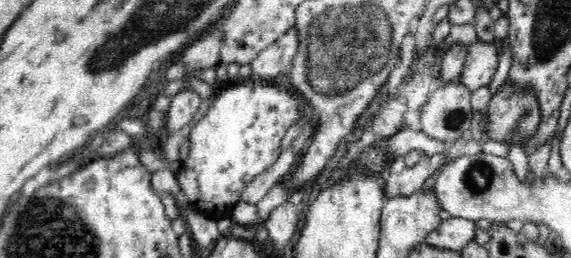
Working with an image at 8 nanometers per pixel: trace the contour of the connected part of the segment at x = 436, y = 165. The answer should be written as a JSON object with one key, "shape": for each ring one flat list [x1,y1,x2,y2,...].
{"shape":[[444,153,431,157,424,155,416,165,405,167,402,172,388,174,384,180,384,186,382,186,384,200,398,195,410,196,417,190,421,190,424,182,444,167,444,162,446,162,444,156,446,156]]}

